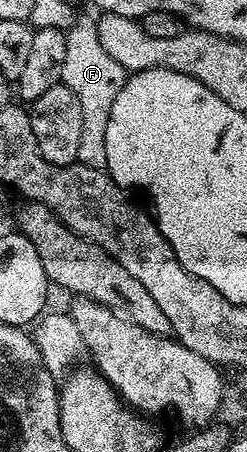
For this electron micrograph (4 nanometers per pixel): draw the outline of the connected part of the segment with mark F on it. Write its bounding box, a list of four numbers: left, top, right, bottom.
[60,18,129,169]

